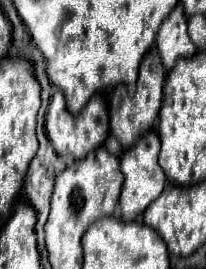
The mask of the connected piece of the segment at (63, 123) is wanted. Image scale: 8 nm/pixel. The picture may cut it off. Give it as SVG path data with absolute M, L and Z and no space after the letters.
M55 92L55 96L51 98L49 110L47 110L47 120L45 120L45 128L47 128L47 136L55 148L55 152L59 156L73 156L75 160L87 156L87 152L95 150L99 144L105 142L107 138L107 104L105 98L101 94L95 94L89 104L81 110L79 116L71 116L71 112L67 112L65 108L65 100L61 92Z

